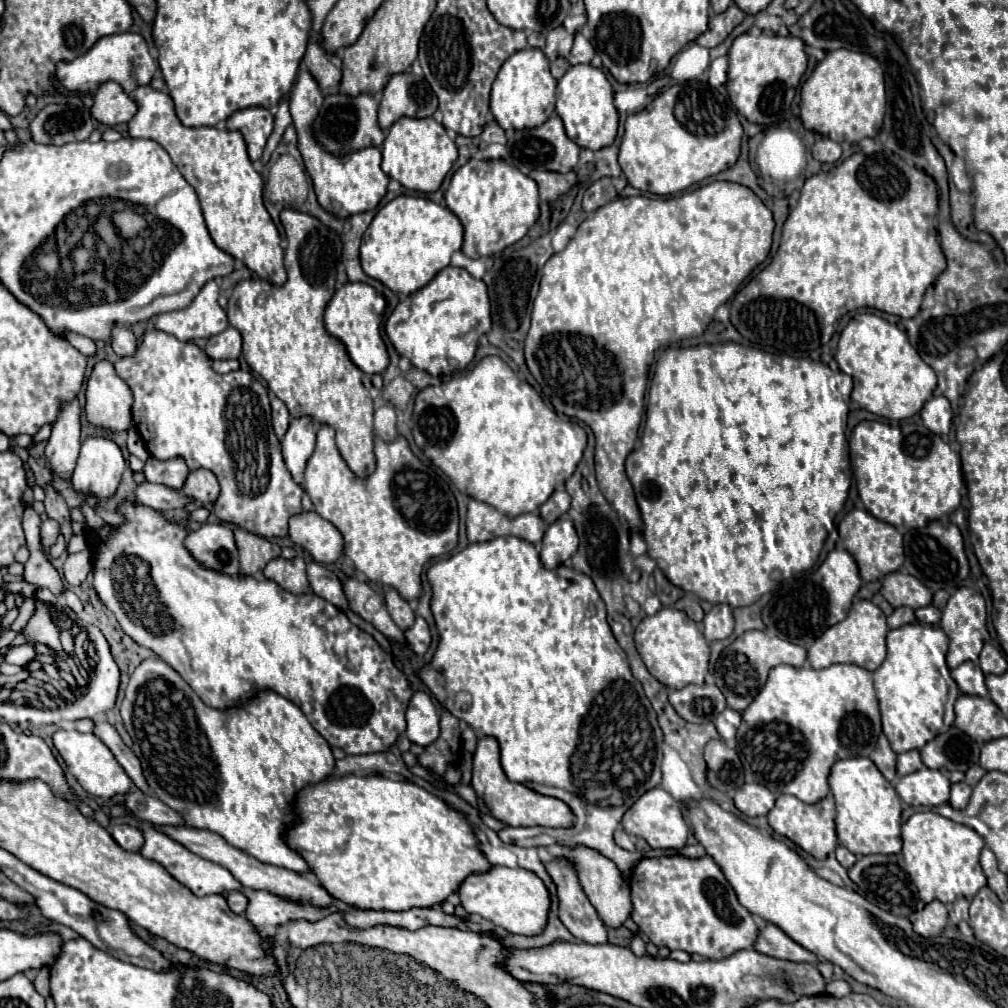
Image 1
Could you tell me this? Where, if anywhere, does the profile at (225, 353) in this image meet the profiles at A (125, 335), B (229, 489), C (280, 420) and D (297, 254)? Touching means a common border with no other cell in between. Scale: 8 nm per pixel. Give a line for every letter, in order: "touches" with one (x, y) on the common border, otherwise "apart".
A: apart
B: touches (207, 353)
C: apart
D: touches (240, 335)

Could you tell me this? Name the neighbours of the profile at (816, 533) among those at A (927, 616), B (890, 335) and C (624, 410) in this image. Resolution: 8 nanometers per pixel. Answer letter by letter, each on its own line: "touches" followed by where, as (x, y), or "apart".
A: apart
B: touches (850, 377)
C: touches (632, 484)

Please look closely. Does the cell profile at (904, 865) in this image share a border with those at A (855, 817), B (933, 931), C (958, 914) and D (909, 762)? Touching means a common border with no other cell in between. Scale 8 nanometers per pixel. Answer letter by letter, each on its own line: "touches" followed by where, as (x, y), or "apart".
A: touches (887, 854)
B: touches (926, 904)
C: touches (958, 898)
D: apart

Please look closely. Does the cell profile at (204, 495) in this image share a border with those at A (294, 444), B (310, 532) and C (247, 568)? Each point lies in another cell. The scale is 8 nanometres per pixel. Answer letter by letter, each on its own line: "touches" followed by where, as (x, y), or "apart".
A: apart
B: apart
C: apart

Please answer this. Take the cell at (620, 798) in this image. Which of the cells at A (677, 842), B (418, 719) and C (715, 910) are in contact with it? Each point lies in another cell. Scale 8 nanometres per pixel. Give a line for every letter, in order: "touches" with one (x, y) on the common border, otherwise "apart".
A: touches (632, 804)
B: touches (433, 697)
C: touches (634, 869)

